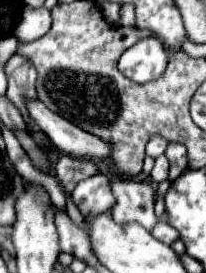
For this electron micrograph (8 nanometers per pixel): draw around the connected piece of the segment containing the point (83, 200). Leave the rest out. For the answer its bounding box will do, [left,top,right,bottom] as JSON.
[73,173,115,215]

